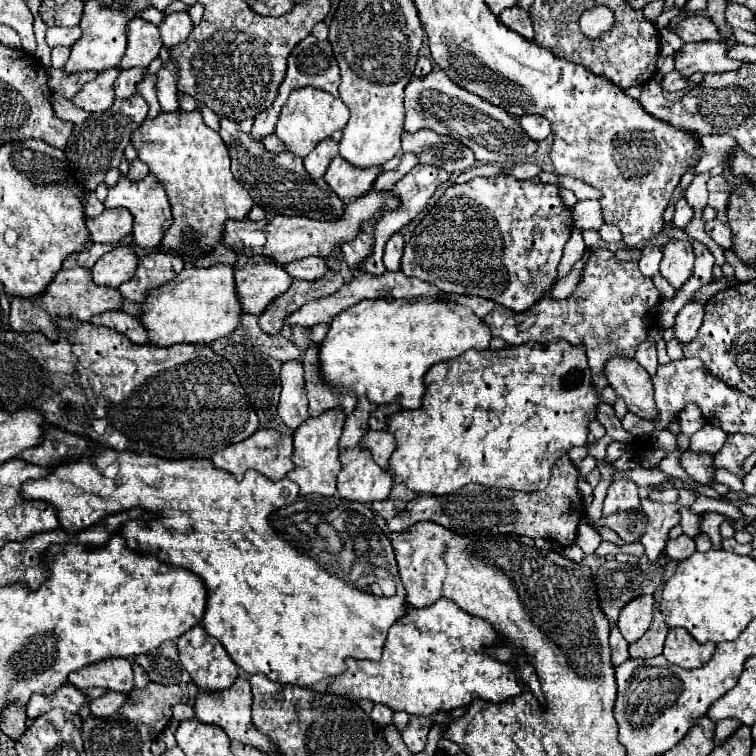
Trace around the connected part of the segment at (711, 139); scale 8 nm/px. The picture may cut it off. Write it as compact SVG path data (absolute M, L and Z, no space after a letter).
M704 135L700 137L700 143L704 147L704 157L694 167L694 175L710 171L716 165L724 165L726 157L730 155L730 149L736 147L736 141L726 135Z

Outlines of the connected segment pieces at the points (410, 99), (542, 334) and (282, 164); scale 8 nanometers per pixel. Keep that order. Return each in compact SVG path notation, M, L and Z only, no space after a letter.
M442 69L432 71L424 79L412 79L412 83L406 87L404 107L408 115L404 125L406 133L430 129L440 135L450 135L470 147L478 161L512 167L514 163L524 163L530 159L538 149L538 143L524 133L520 121L514 119L514 115L506 113L502 107L486 103L478 95L464 91L460 85L452 83Z
M596 247L584 267L582 281L574 293L566 299L554 299L546 295L538 307L516 315L506 307L496 305L494 313L488 313L484 321L492 329L494 337L502 337L510 345L524 345L528 341L546 343L550 339L564 339L572 345L584 343L592 375L596 375L598 391L602 391L602 369L614 355L634 359L636 347L646 341L648 331L657 325L660 291L650 277L644 277L636 267L636 261L618 261L612 251Z
M220 119L220 137L224 139L236 181L250 193L252 201L270 215L304 215L310 219L334 221L344 215L344 201L326 185L324 179L312 179L302 159L292 153L272 153L262 143L254 143L248 133L238 131L238 123Z

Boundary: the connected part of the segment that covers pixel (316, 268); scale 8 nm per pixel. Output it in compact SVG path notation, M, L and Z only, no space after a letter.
M304 257L284 265L284 269L294 279L318 279L320 275L324 275L324 271L328 271L328 265L322 257Z

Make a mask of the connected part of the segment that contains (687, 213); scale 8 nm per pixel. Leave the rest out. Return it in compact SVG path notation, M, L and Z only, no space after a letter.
M681 198L675 207L673 223L679 227L684 228L693 217L693 209L688 205L686 199Z

